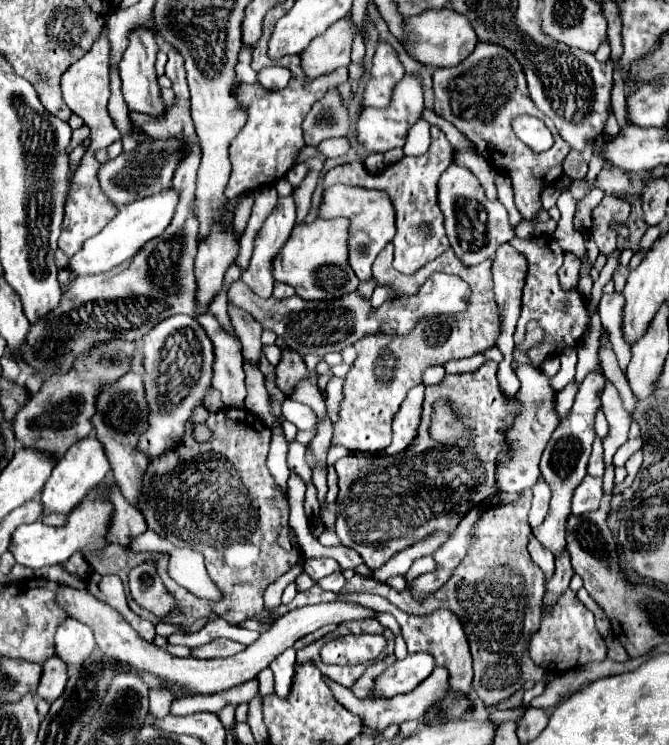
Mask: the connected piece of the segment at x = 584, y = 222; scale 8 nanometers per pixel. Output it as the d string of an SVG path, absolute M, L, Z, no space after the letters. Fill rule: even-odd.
M592 189L592 197L590 193L576 205L576 215L574 215L574 227L580 233L588 233L590 225L592 225L592 209L602 201L604 193L600 189Z

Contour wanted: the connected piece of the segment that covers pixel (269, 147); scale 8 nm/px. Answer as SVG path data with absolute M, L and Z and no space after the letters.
M290 55L282 61L284 67L290 69L292 79L286 89L282 91L268 91L264 87L252 87L246 83L240 83L236 89L236 97L242 109L246 109L248 121L240 129L240 133L230 143L230 161L232 161L232 175L224 189L224 195L228 199L236 199L248 191L254 191L258 187L270 185L286 175L286 171L294 165L294 159L298 151L306 145L302 139L302 121L308 115L308 109L314 101L324 97L324 93L332 85L340 85L348 79L348 69L340 67L334 73L326 77L318 77L310 83L304 81L304 73L300 69L300 57Z

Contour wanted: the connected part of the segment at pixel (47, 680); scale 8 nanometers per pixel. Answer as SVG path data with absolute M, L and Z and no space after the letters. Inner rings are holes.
M50 657L42 663L42 679L38 685L38 695L46 701L54 701L62 695L66 687L66 663L58 657Z

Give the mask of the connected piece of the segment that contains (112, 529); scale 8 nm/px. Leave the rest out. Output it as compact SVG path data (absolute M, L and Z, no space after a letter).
M116 483L110 485L110 491L106 497L114 505L114 513L110 517L110 525L108 525L108 533L106 533L106 541L128 547L134 537L138 537L140 533L146 531L146 521L144 521L140 509L124 499L124 495L120 493Z

